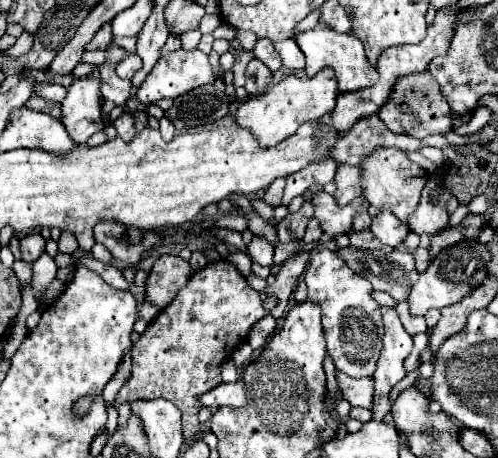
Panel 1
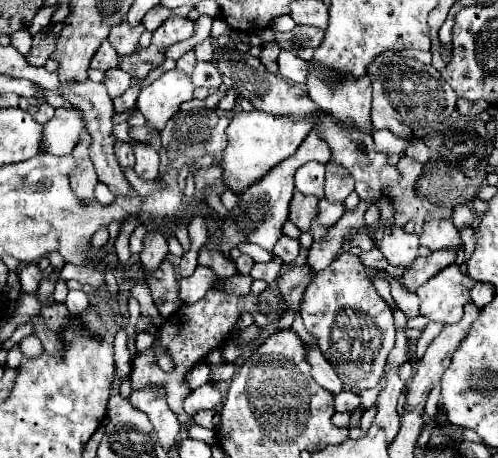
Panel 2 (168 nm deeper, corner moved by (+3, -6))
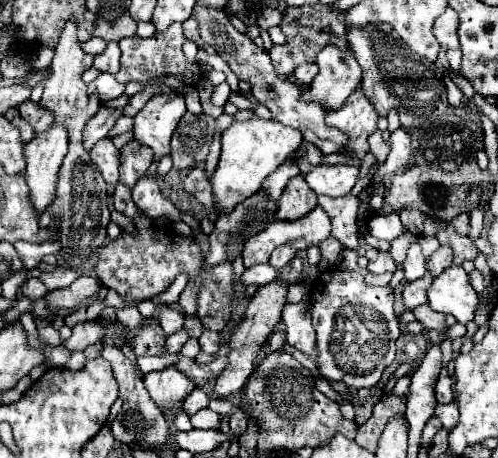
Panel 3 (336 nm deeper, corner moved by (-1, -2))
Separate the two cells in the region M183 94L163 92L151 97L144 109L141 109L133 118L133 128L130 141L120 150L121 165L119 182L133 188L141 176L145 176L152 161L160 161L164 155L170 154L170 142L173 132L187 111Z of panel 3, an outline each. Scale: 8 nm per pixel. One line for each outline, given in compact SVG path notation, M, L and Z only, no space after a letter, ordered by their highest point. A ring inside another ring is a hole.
M163 92L151 97L144 109L133 118L130 137L134 142L153 151L152 161L170 154L173 132L187 111L183 94Z
M130 139L120 152L119 182L133 188L134 184L137 184L137 180L141 179L141 176L145 176L145 172L150 167L153 151L150 147L144 147Z

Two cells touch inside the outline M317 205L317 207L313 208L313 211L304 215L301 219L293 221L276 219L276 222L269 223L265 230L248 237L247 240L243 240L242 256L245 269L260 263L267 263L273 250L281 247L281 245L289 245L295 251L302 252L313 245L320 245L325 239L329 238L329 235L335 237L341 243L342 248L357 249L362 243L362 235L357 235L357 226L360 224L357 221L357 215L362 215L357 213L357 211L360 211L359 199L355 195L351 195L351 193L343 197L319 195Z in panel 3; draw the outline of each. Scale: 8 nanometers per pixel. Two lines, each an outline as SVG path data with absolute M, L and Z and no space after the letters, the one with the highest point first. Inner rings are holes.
M319 195L317 197L318 207L322 207L329 215L331 221L331 236L335 237L339 243L341 243L342 248L345 249L357 249L362 243L362 235L357 235L357 226L360 224L357 221L357 215L362 215L357 213L360 211L360 201L355 197L355 195L344 195L343 197L328 197L327 195Z
M317 206L313 208L313 211L301 217L301 219L293 221L276 219L276 222L269 223L265 230L256 233L252 237L248 237L247 240L243 240L243 265L247 269L253 265L267 263L269 258L271 258L273 250L281 247L281 245L289 245L295 251L302 252L313 245L320 245L325 239L329 238L329 235L331 235L331 221L329 215L325 213L322 207Z

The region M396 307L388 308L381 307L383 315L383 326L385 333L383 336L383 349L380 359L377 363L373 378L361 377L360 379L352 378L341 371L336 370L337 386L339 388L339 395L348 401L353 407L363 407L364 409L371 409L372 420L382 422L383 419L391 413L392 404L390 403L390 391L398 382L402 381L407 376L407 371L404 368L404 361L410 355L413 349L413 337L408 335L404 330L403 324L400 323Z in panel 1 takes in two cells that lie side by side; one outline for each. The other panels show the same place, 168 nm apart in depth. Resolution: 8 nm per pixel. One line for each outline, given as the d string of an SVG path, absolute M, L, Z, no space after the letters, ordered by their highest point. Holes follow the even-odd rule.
M381 307L383 315L383 349L377 363L372 400L372 420L382 422L391 413L390 391L407 376L404 361L413 349L413 337L404 330L400 323L396 307Z
M336 370L339 395L353 407L371 409L374 396L374 381L371 377L352 378Z

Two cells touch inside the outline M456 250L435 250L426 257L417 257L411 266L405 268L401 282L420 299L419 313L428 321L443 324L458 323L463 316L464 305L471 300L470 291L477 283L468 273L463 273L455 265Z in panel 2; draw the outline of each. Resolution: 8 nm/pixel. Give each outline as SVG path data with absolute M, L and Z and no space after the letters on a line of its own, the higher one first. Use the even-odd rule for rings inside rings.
M435 250L426 257L418 256L411 266L405 268L401 282L406 289L414 292L444 267L455 263L455 259L457 259L456 250Z
M455 263L447 265L414 291L420 299L420 315L428 321L458 323L464 305L471 300L470 291L475 283L477 281L468 273L462 274Z

